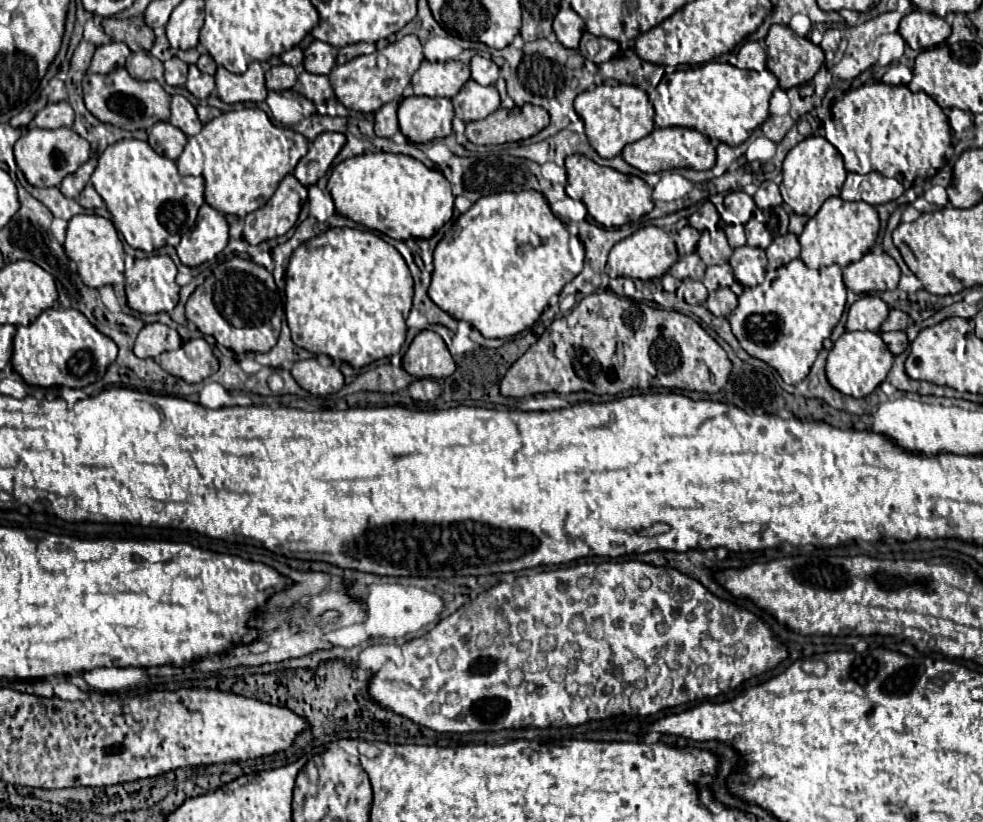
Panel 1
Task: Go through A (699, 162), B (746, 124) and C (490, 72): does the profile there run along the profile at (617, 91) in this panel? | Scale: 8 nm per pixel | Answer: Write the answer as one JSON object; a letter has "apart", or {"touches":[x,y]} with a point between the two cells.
{"A":{"touches":[637,140]},"B":{"touches":[653,117]},"C":"apart"}

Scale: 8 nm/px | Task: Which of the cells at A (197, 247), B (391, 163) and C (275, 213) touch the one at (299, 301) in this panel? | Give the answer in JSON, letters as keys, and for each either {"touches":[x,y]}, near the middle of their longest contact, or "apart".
{"A":"apart","B":{"touches":[367,229]},"C":"apart"}

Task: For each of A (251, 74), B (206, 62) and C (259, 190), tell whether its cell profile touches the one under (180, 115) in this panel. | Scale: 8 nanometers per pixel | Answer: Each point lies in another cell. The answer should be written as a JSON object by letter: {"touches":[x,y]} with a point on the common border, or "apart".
{"A":"apart","B":"apart","C":{"touches":[198,132]}}

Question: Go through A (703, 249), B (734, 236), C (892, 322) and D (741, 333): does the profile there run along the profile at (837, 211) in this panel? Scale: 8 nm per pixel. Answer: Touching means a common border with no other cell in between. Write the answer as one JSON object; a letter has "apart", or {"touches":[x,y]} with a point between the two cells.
{"A":"apart","B":"apart","C":"apart","D":{"touches":[804,263]}}

